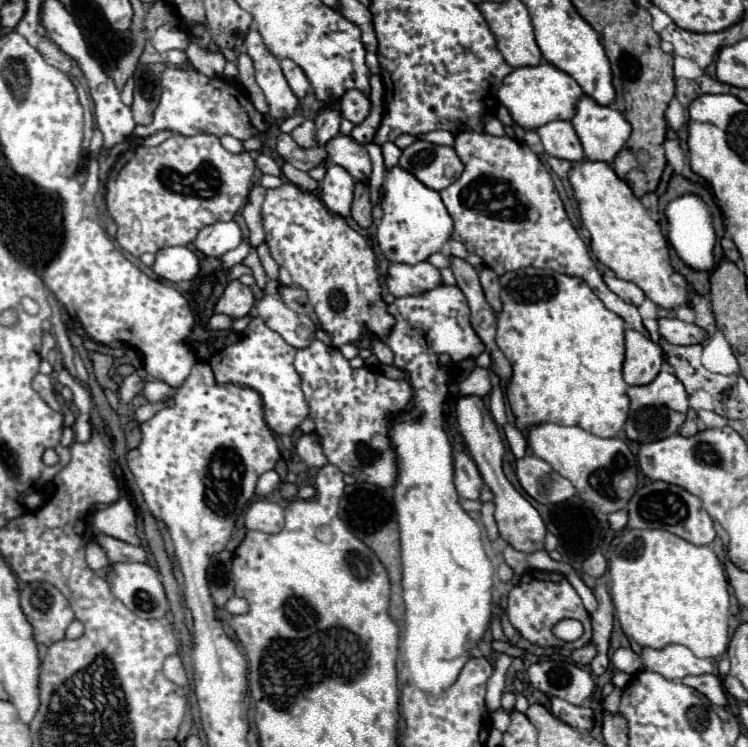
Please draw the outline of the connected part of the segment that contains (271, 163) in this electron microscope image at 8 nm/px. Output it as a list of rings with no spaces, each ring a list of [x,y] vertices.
[[[262,153],[256,157],[256,165],[262,169],[262,173],[270,173],[270,175],[280,175],[282,173],[280,167],[278,167],[278,163],[272,157],[262,155]]]

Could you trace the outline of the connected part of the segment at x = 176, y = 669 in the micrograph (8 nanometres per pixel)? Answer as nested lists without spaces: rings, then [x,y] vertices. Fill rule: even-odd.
[[[170,655],[166,661],[164,661],[164,675],[176,683],[176,685],[188,685],[188,677],[186,677],[186,671],[182,667],[182,659],[180,655]]]

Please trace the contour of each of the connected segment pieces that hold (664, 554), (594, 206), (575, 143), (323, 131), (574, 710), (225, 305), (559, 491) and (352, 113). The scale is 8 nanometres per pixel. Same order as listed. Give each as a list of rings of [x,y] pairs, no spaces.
[[[632,529],[626,531],[614,549],[608,565],[612,579],[612,601],[616,609],[616,619],[622,631],[638,641],[642,647],[664,649],[670,643],[686,645],[696,657],[716,659],[726,653],[728,635],[728,581],[724,567],[708,545],[696,547],[686,539],[664,531],[664,529]]]
[[[584,161],[570,171],[570,185],[574,189],[582,225],[590,231],[592,251],[602,265],[612,269],[620,279],[636,283],[644,295],[662,309],[676,309],[688,305],[688,283],[674,271],[666,239],[660,225],[650,217],[650,211],[640,203],[630,187],[618,179],[608,163]]]
[[[552,121],[538,129],[542,145],[548,155],[580,163],[584,159],[582,143],[570,121]]]
[[[320,109],[314,121],[319,146],[324,146],[332,137],[336,137],[340,133],[342,115],[336,109]]]
[[[548,697],[550,699],[550,705],[552,705],[552,713],[562,719],[564,723],[568,723],[570,727],[576,727],[576,729],[582,729],[582,731],[590,731],[592,729],[592,719],[594,719],[594,713],[592,709],[588,707],[578,707],[578,705],[572,705],[560,697]]]
[[[234,279],[234,281],[228,281],[224,295],[216,301],[216,313],[226,313],[232,319],[238,319],[238,317],[248,315],[252,305],[254,305],[254,295],[250,287]]]
[[[526,455],[516,461],[516,477],[522,489],[544,505],[562,503],[576,493],[568,479],[558,475],[546,461],[534,455]]]
[[[348,89],[340,99],[340,111],[348,121],[358,125],[368,117],[370,101],[368,101],[366,93],[362,93],[358,89]]]

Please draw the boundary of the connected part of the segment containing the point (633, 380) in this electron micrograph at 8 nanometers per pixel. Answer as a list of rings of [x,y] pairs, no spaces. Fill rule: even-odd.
[[[625,331],[624,381],[628,385],[648,385],[662,367],[662,349],[646,335]]]

